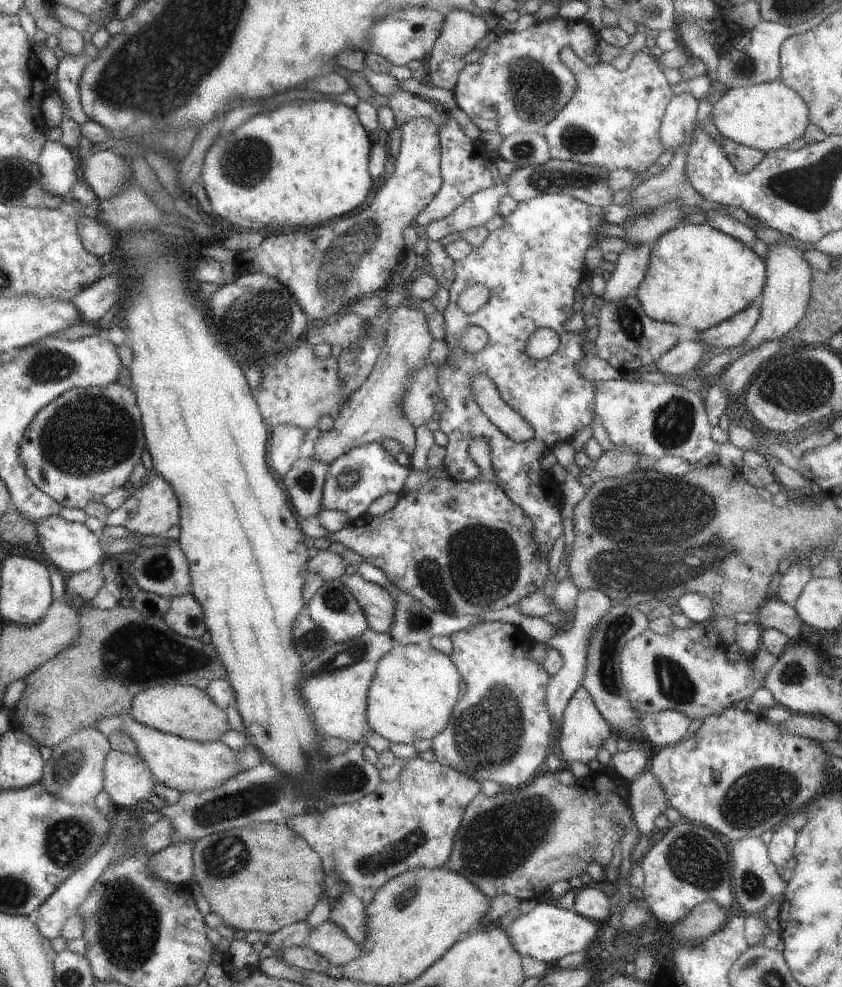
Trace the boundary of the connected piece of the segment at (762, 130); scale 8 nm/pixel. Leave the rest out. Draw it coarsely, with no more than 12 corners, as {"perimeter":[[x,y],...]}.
{"perimeter":[[777,80],[729,89],[712,106],[723,137],[760,152],[810,126]]}

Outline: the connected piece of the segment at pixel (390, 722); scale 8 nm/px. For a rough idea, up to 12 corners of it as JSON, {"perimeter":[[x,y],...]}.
{"perimeter":[[430,645],[378,660],[367,724],[391,743],[432,740],[460,698]]}

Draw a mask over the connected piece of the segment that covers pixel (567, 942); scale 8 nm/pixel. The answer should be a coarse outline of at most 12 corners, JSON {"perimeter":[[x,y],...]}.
{"perimeter":[[539,900],[506,926],[520,956],[545,962],[586,952],[598,926]]}

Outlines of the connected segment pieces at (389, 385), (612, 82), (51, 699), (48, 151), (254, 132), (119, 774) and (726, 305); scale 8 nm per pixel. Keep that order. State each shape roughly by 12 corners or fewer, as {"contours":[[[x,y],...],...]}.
{"contours":[[[418,298],[389,313],[370,376],[320,432],[312,458],[327,467],[379,437],[410,455],[404,418],[410,374],[430,364],[434,336]],[[564,46],[574,96],[539,134],[552,159],[641,181],[674,98],[641,50],[626,70]],[[134,607],[78,610],[10,730],[52,749],[147,688],[228,679],[212,643]],[[46,141],[40,186],[64,198],[80,181],[76,151]],[[286,102],[214,140],[242,230],[320,226],[375,191],[356,109]],[[111,750],[103,789],[113,807],[145,802],[156,786],[142,756]],[[706,223],[654,243],[633,294],[702,332],[761,298],[764,258]]]}

